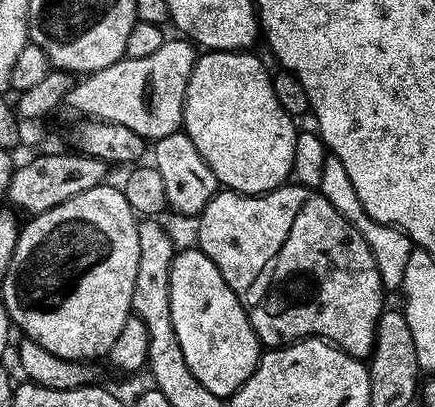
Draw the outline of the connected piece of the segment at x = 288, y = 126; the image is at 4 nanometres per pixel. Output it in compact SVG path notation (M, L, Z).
M204 51L197 56L184 96L183 132L198 147L217 182L233 193L268 193L292 177L297 122L278 103L272 86L273 74L252 51Z

